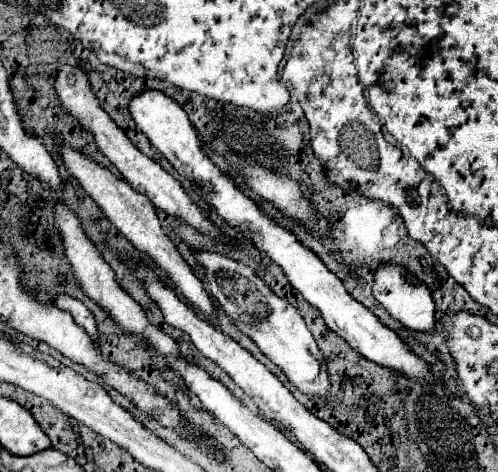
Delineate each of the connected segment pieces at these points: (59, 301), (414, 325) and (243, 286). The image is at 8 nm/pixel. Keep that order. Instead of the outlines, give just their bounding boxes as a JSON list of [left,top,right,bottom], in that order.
[[52,295,98,345],[372,267,436,333],[196,253,332,401]]

